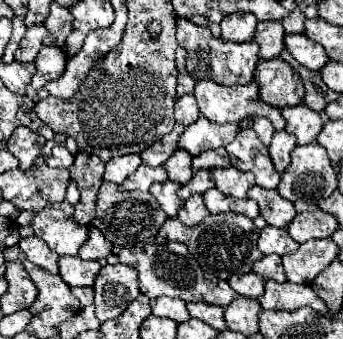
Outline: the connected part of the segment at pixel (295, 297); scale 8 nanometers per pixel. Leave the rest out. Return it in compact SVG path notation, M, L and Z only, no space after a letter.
M265 282L265 294L259 298L263 310L287 310L295 312L303 306L313 308L319 314L327 314L325 302L313 292L309 284L293 284L293 282Z

